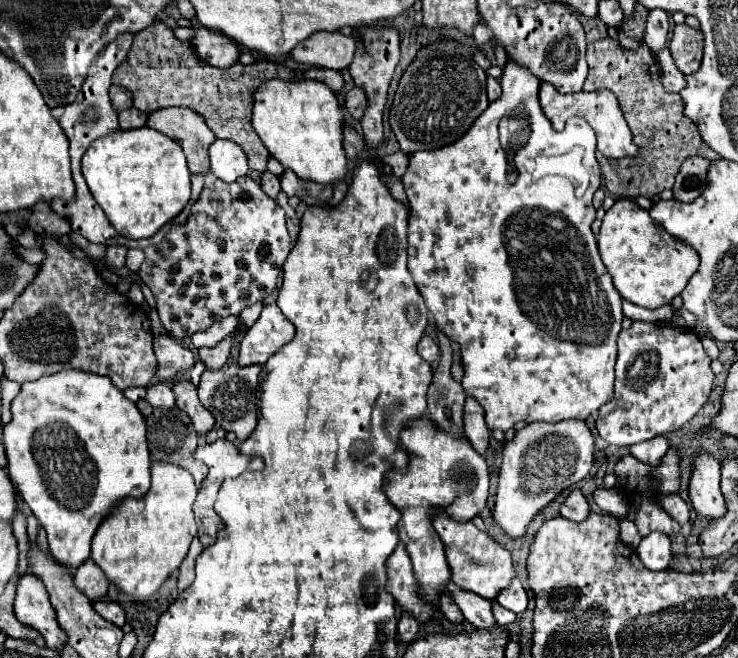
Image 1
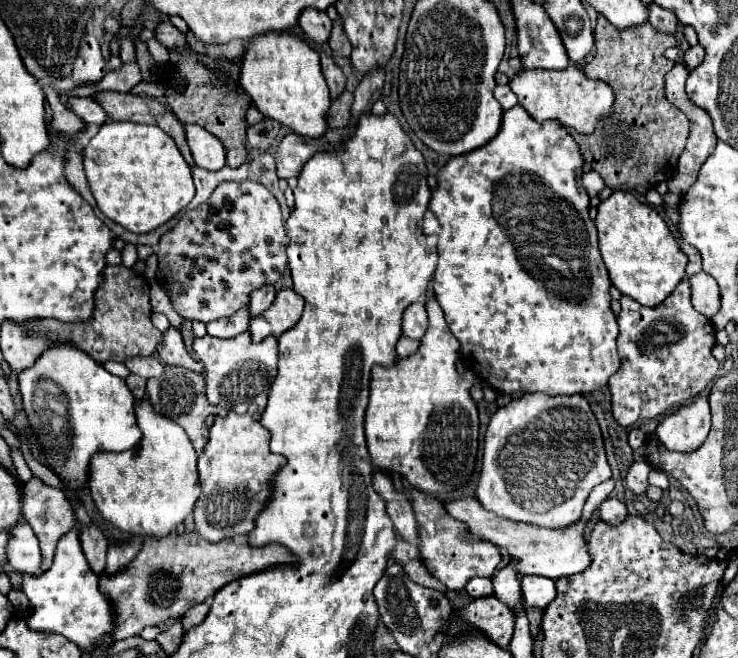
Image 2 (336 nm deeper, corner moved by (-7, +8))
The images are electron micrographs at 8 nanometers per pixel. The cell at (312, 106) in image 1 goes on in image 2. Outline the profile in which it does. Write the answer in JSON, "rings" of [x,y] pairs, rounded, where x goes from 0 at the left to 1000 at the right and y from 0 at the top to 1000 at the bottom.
{"rings":[[[394,50],[346,53],[327,93],[324,129],[359,178],[381,184],[400,202],[435,208],[443,199],[440,175],[449,160],[446,135],[435,111],[430,78],[408,56]]]}

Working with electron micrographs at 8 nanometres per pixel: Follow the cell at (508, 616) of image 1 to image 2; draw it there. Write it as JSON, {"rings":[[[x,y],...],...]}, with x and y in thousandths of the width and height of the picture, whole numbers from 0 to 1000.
{"rings":[[[644,877],[644,880],[636,880],[630,898],[638,904],[638,907],[660,907],[660,904],[668,904],[668,886],[665,880],[654,880],[654,877]]]}

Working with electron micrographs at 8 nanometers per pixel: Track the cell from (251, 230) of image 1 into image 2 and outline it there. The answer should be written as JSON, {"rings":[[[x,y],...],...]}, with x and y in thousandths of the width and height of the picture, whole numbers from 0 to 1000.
{"rings":[[[346,275],[327,278],[299,278],[280,309],[262,321],[253,321],[243,339],[218,360],[215,366],[215,406],[213,427],[232,451],[237,473],[248,485],[267,485],[275,491],[313,482],[321,470],[337,460],[346,439],[367,430],[373,433],[389,406],[389,354],[383,345],[383,330],[375,302]]]}

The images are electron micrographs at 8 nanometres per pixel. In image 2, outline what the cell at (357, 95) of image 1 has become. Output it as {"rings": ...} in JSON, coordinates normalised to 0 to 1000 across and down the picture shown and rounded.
{"rings":[[[467,138],[457,150],[451,150],[443,175],[443,193],[446,196],[467,196],[476,187],[476,157],[478,157],[478,141]]]}

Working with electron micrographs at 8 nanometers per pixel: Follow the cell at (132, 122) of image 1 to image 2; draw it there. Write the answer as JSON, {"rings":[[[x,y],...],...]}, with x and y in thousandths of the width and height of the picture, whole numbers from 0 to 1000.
{"rings":[[[93,147],[91,160],[96,163],[96,169],[102,175],[107,175],[115,187],[131,187],[140,190],[145,175],[142,169],[134,163],[134,157],[129,157],[129,150],[123,147]]]}

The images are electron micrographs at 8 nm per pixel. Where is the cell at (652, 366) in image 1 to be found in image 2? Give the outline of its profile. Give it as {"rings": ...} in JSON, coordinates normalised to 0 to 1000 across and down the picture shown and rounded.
{"rings":[[[931,421],[890,467],[871,467],[855,451],[841,451],[839,460],[836,527],[841,558],[825,573],[825,594],[833,640],[841,649],[855,649],[866,637],[885,637],[912,616],[917,619],[939,606],[939,600],[947,600],[969,576],[974,552],[963,540],[969,497],[936,464]]]}

